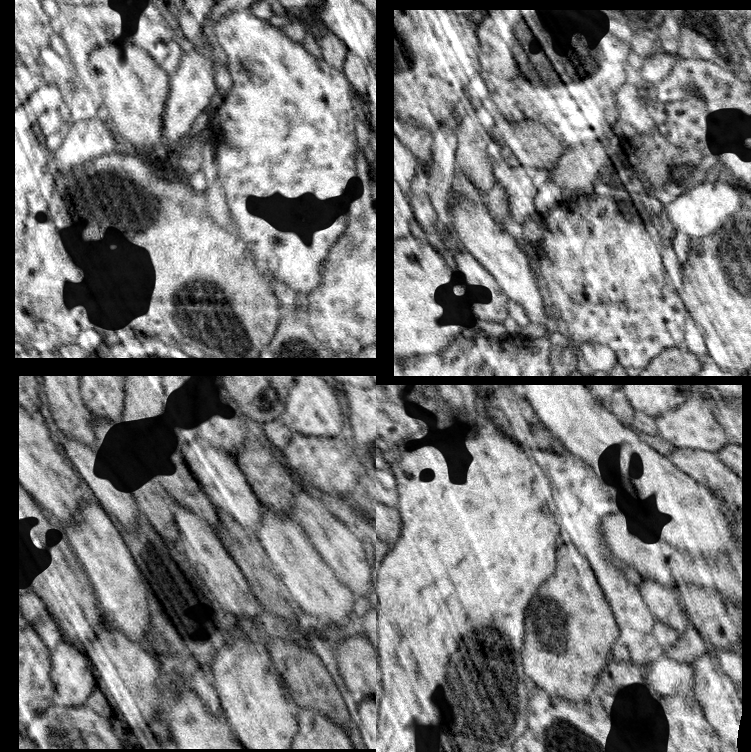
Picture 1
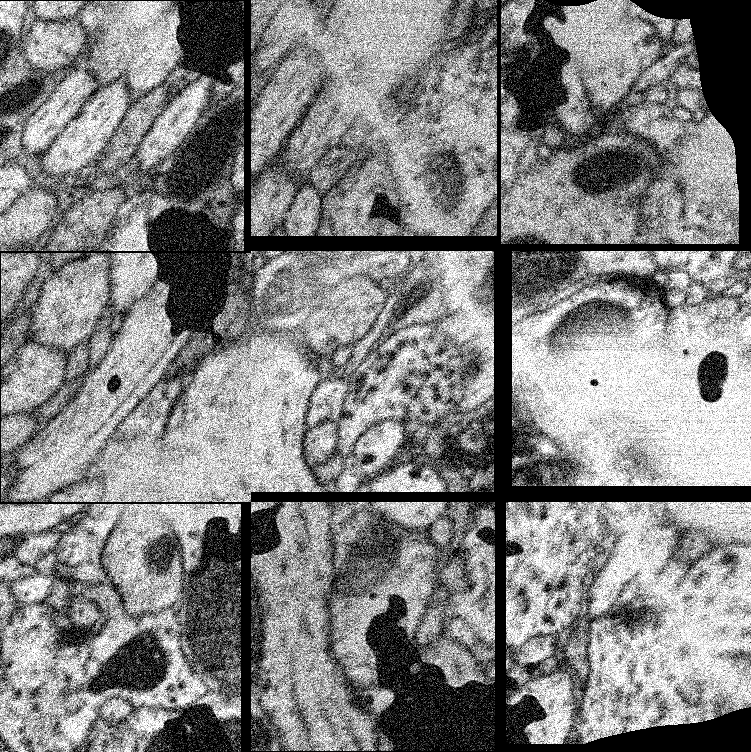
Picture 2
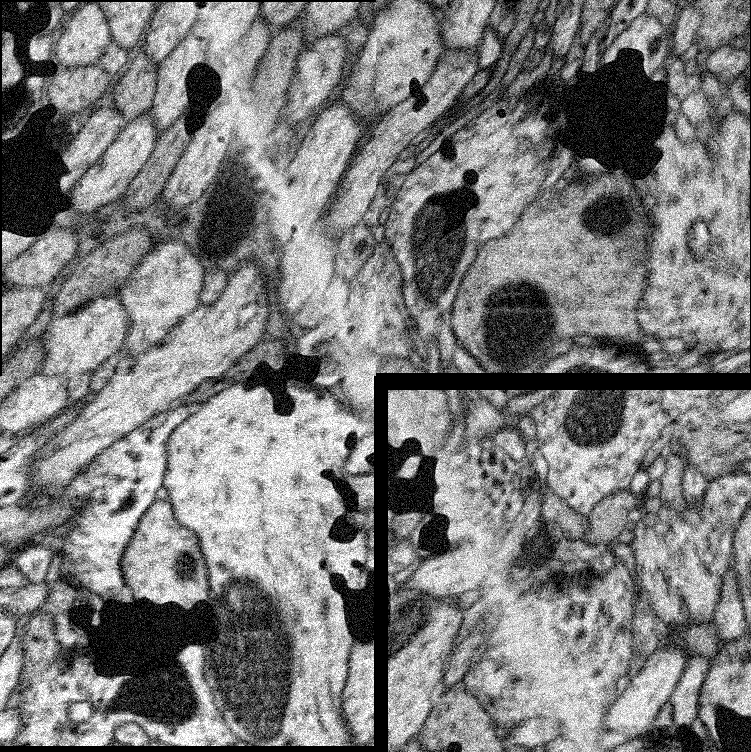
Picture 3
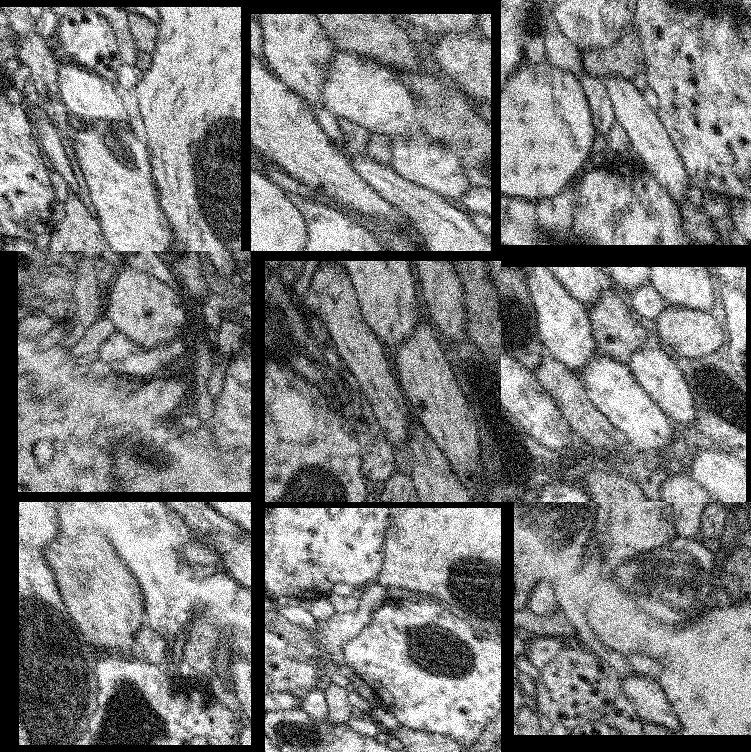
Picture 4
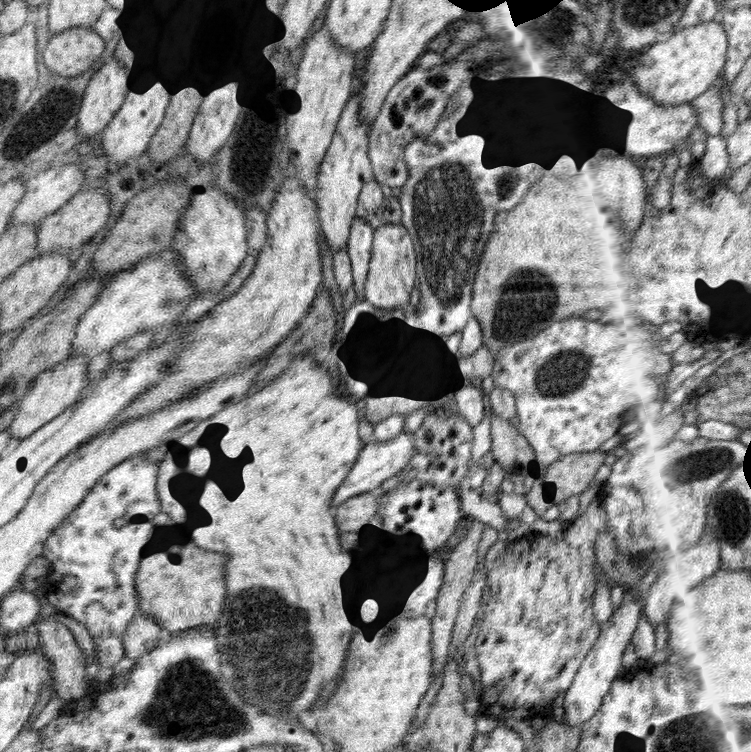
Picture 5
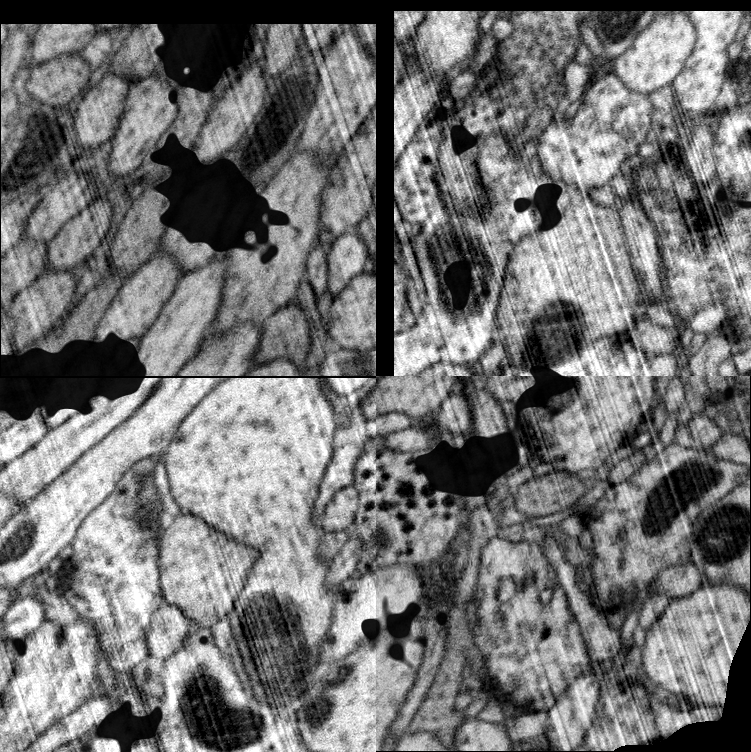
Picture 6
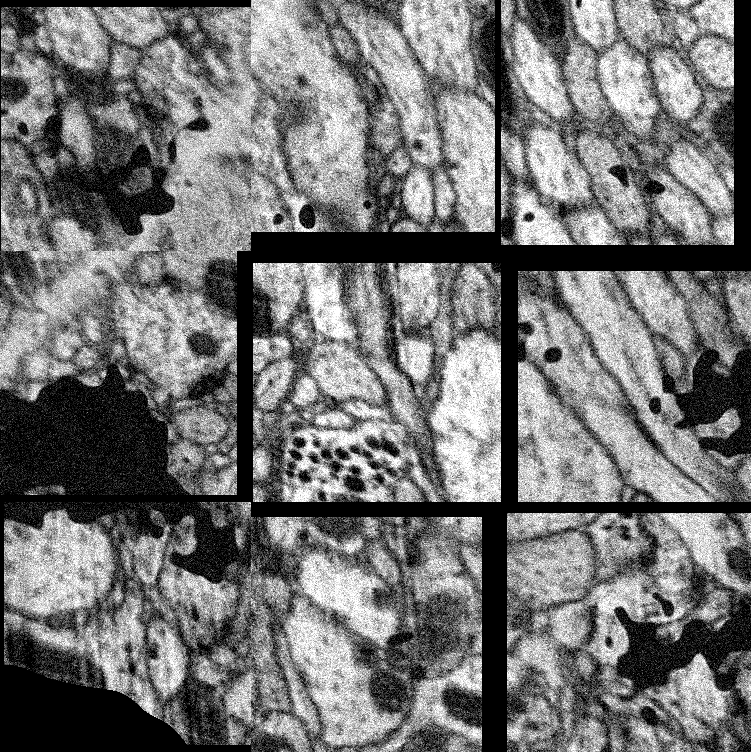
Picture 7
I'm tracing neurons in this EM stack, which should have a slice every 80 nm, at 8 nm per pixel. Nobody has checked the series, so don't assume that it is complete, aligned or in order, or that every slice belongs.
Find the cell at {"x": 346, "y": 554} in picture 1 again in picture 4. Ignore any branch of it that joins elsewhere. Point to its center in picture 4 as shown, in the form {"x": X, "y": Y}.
{"x": 656, "y": 371}

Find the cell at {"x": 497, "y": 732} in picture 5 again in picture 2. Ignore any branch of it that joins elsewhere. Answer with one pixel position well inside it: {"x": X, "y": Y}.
{"x": 539, "y": 647}

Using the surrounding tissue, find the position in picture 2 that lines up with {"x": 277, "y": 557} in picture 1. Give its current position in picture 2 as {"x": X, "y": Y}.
{"x": 102, "y": 135}

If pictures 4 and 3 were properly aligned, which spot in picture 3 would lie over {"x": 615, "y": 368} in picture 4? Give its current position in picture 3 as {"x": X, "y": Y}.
{"x": 139, "y": 113}

